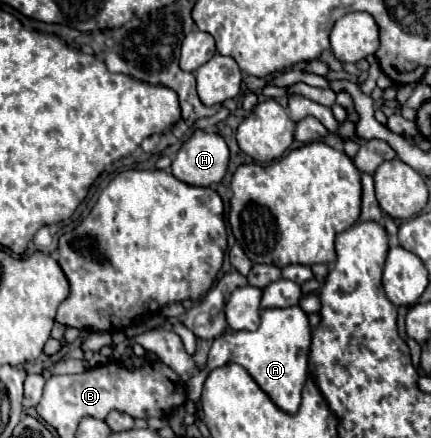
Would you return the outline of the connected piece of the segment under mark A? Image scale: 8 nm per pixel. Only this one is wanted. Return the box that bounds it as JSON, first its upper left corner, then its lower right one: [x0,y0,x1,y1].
[186,307,311,413]

